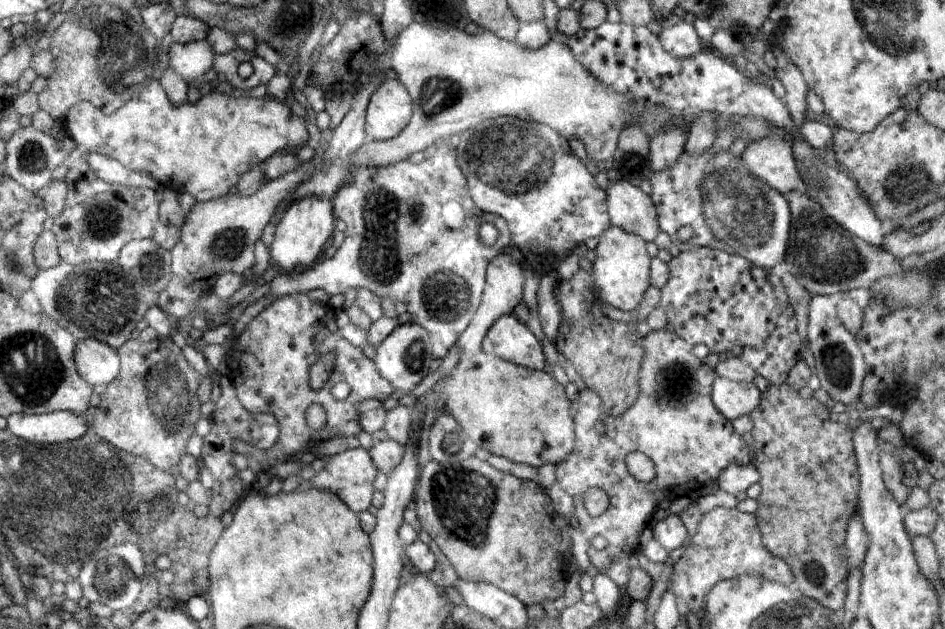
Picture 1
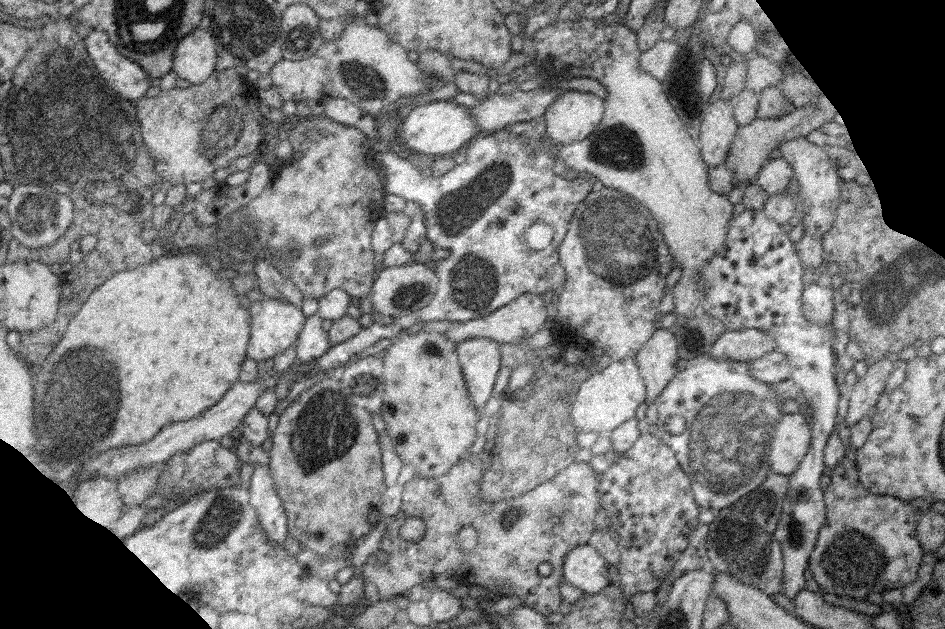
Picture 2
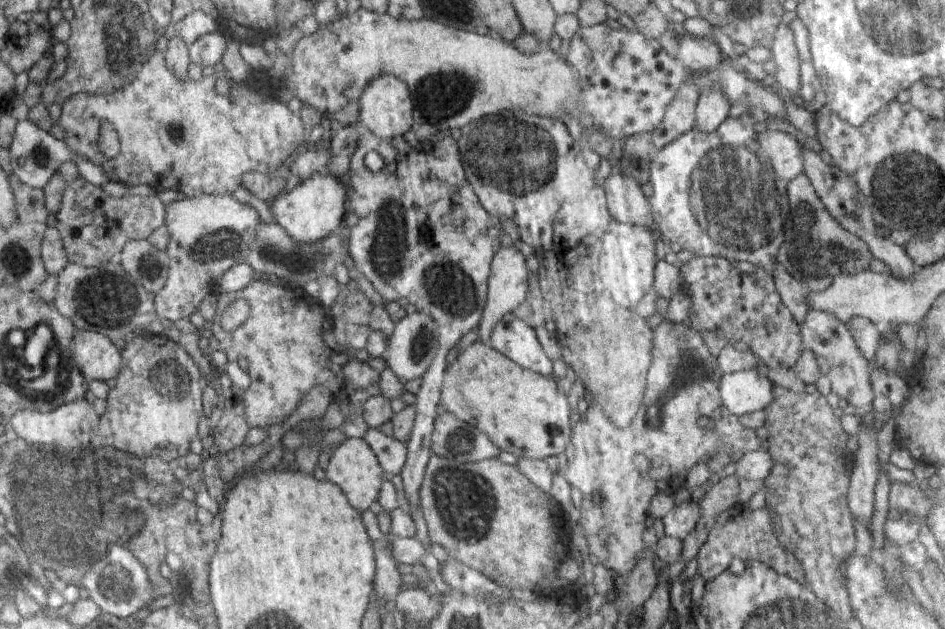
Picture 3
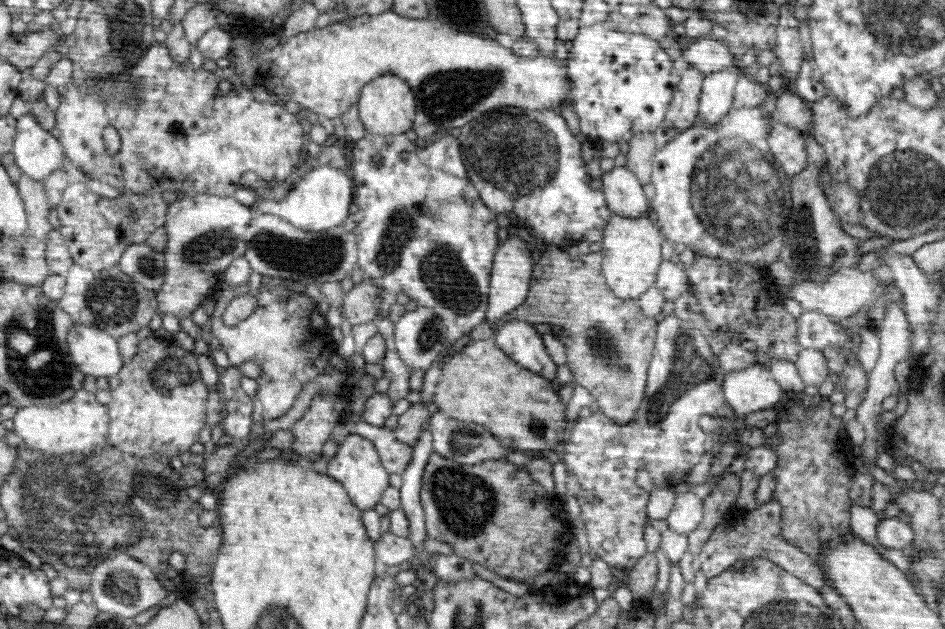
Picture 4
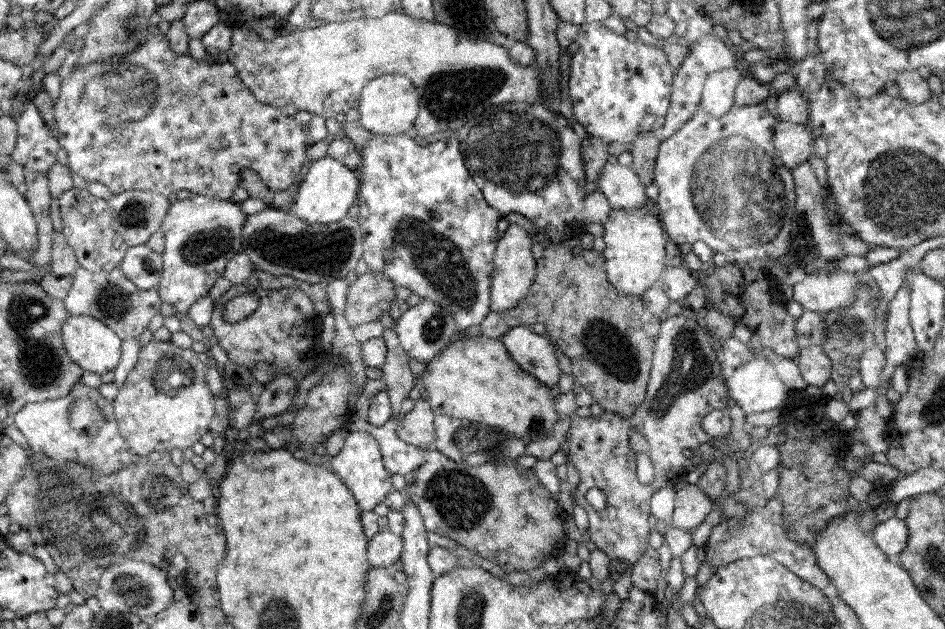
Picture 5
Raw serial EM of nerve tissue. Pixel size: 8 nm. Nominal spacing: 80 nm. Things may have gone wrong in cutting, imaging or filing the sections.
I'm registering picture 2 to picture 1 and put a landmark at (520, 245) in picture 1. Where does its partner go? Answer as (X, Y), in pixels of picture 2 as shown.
(556, 305)

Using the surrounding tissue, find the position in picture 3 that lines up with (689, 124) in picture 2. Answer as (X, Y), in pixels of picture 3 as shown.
(468, 26)

